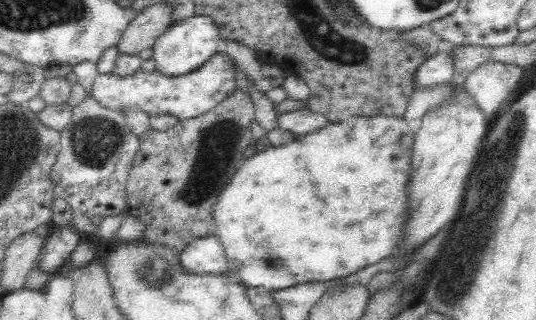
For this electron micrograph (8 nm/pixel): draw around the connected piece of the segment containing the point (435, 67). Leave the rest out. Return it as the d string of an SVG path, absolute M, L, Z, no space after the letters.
M448 51L430 57L416 69L413 76L413 89L432 89L436 85L452 82L452 58Z

